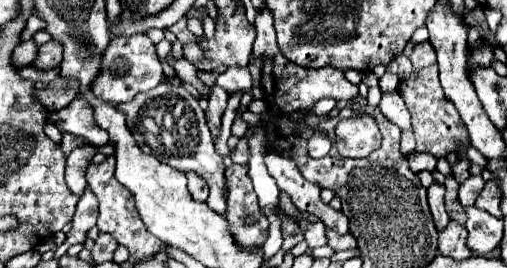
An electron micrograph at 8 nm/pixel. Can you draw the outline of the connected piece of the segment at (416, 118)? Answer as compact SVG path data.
M433 64L429 68L421 68L419 72L413 72L407 80L401 80L397 86L397 92L405 100L407 110L411 114L411 124L413 124L413 132L415 132L415 140L417 140L417 146L413 152L429 152L435 158L447 158L449 154L455 154L459 158L459 162L455 164L453 176L459 184L465 182L471 176L471 172L469 172L471 162L465 152L471 146L471 140L469 140L467 128L463 126L455 106L443 94L443 88L439 84L437 64Z

